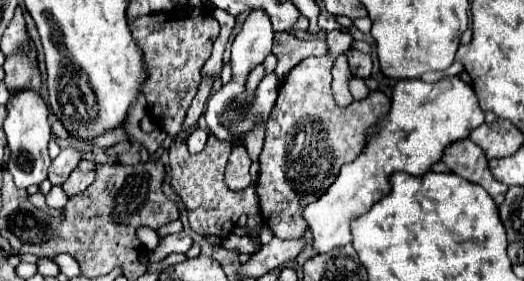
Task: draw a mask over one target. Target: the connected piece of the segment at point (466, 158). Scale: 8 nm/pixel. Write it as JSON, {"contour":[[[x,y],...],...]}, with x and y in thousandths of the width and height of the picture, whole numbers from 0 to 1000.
{"contour":[[[895,491],[861,505],[845,534],[845,577],[857,591],[861,612],[876,619],[880,633],[891,633],[895,648],[922,662],[933,683],[933,698],[945,712],[948,733],[964,712],[968,662],[948,648],[937,626],[937,612],[929,598],[926,548],[918,548],[918,527],[903,505],[895,505]]]}

